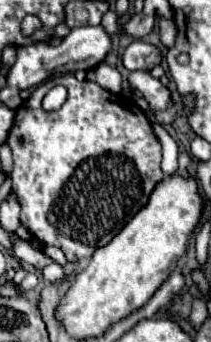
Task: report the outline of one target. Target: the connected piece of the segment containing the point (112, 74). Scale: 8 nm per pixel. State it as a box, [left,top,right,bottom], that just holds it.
[87,63,123,93]

